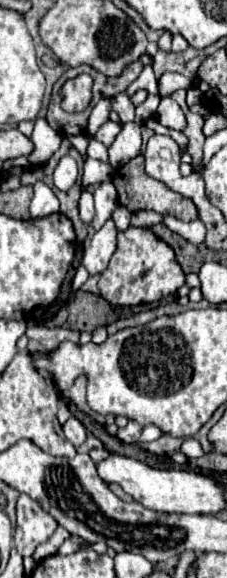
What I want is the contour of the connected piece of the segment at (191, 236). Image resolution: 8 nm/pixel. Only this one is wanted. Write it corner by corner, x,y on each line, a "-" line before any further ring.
166,216
164,218
164,224
176,232
178,236
186,238
188,242
194,242
194,244
202,244
204,238
206,238
206,226
202,226
200,220
192,220
192,222
182,222
178,218
172,218
172,216

